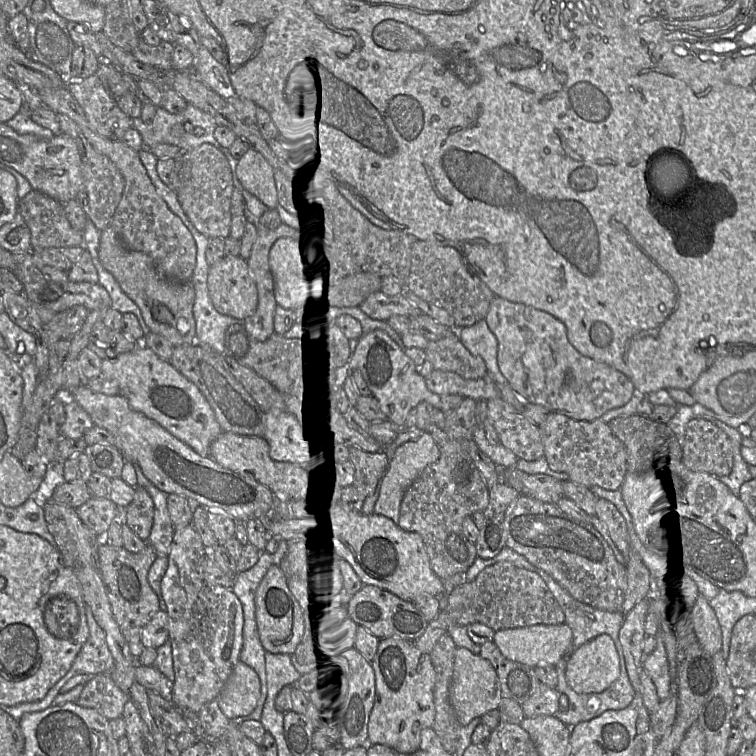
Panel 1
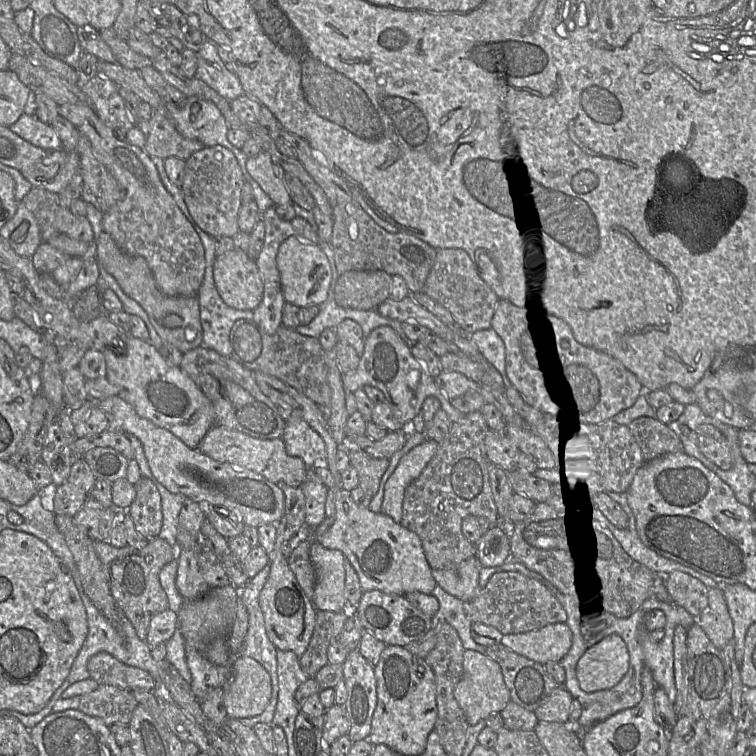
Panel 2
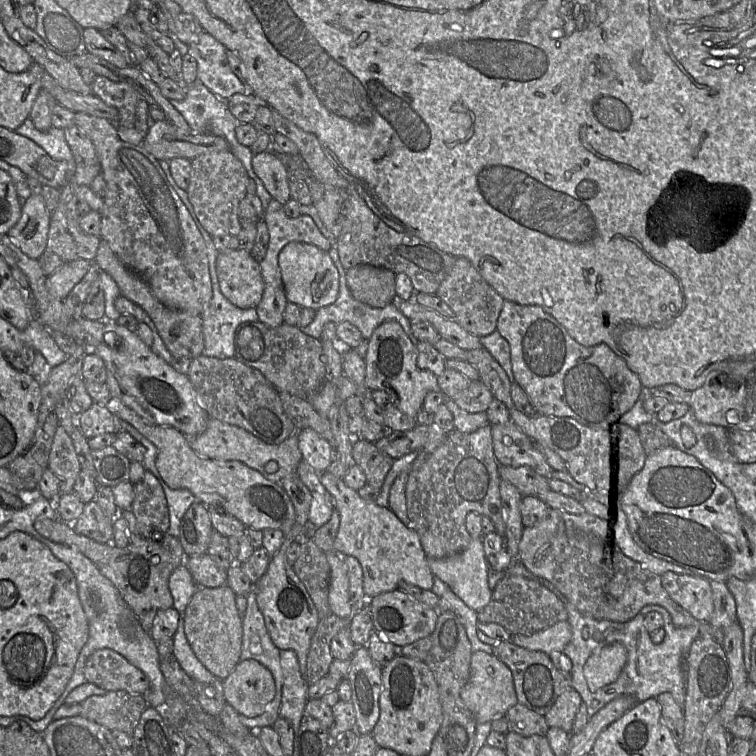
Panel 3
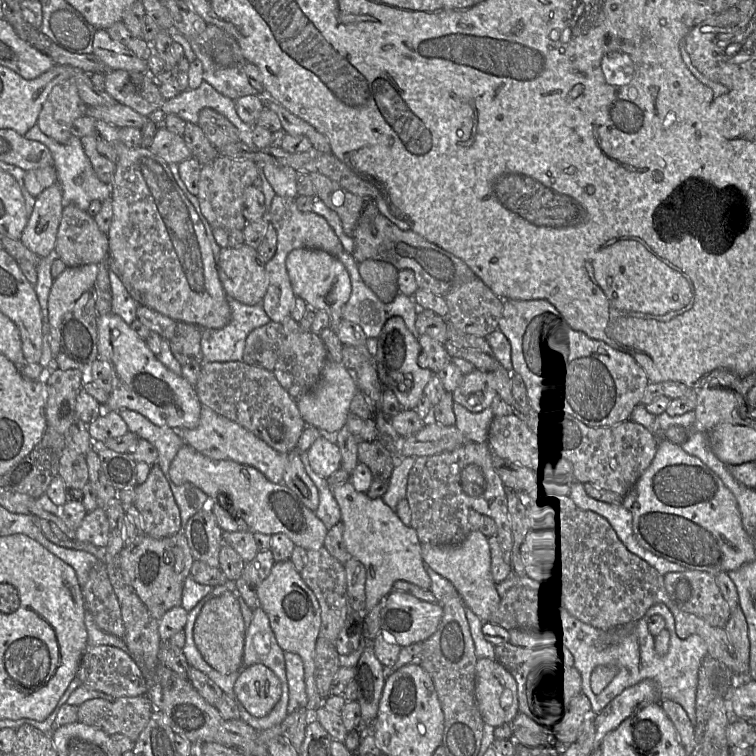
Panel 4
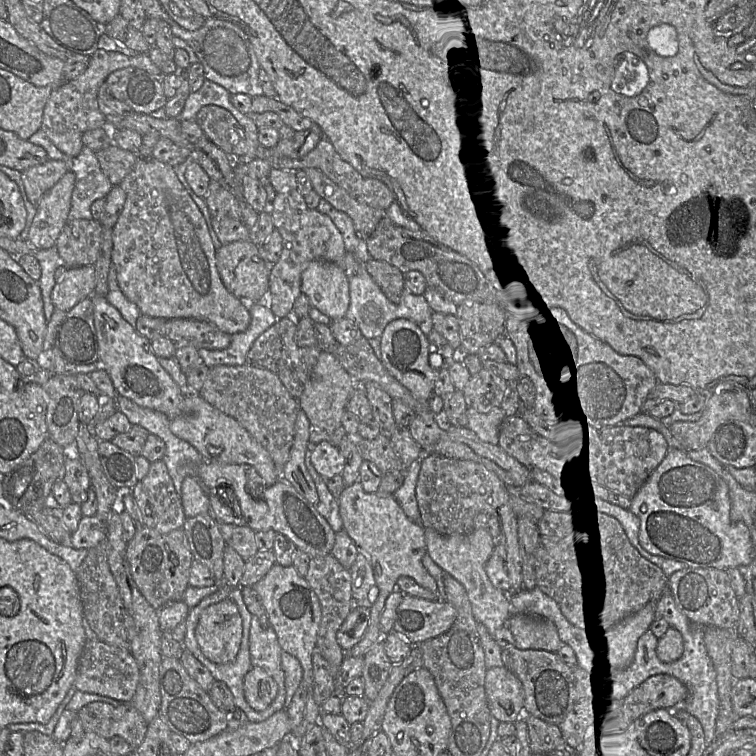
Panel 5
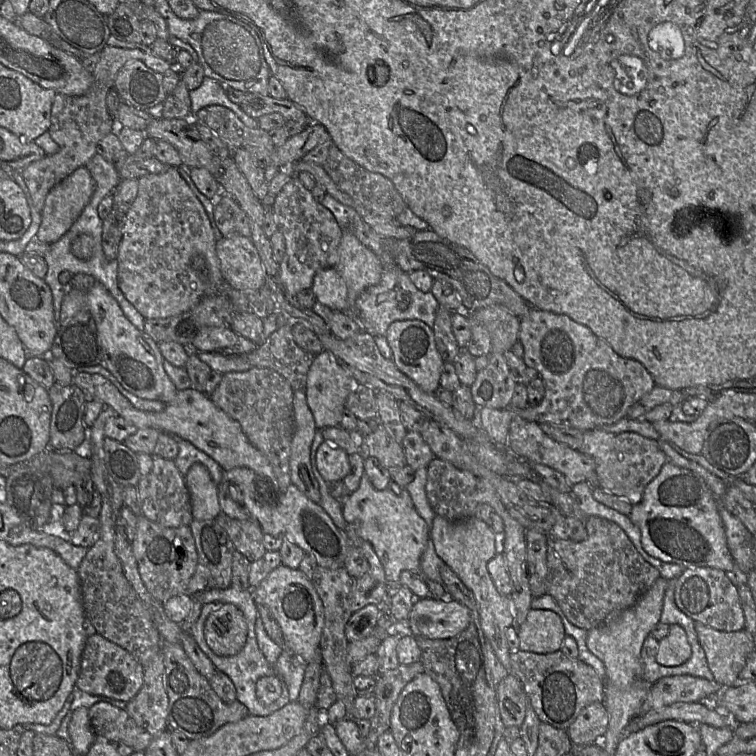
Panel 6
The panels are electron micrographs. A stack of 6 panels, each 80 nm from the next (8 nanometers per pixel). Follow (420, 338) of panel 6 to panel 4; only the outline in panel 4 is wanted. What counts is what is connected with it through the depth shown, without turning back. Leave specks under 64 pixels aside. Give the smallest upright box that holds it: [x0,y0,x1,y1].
[373,317,437,410]

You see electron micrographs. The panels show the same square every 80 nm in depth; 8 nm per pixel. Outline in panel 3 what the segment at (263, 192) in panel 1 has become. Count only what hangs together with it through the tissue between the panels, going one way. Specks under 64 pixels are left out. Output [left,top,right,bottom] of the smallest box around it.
[252,151,290,204]

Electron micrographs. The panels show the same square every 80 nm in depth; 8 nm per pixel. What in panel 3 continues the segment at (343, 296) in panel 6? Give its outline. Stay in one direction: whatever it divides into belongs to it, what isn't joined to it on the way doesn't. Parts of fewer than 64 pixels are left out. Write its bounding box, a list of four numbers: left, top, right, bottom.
[278,242,339,310]

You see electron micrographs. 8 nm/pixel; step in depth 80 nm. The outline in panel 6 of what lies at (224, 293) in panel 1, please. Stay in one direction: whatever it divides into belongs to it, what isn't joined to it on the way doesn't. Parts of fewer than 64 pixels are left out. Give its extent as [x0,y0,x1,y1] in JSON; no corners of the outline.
[216,235,266,290]

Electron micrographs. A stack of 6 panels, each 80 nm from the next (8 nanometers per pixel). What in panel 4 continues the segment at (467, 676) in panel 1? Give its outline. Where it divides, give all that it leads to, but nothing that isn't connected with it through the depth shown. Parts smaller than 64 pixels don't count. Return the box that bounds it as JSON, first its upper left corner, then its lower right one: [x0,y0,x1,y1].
[475,660,519,727]

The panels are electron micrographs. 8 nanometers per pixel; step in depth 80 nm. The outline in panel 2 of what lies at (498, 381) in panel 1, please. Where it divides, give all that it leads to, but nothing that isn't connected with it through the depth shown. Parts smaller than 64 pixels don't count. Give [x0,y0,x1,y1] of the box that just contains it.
[468,328,513,387]

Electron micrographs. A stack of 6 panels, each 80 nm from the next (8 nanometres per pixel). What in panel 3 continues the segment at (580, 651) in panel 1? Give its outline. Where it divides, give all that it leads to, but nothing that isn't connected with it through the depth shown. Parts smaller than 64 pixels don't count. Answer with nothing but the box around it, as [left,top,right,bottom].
[583,643,627,693]

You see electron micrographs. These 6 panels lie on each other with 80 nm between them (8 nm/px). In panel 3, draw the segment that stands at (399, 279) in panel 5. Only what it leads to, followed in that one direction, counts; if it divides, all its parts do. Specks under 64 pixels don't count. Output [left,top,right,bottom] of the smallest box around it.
[346,264,396,308]

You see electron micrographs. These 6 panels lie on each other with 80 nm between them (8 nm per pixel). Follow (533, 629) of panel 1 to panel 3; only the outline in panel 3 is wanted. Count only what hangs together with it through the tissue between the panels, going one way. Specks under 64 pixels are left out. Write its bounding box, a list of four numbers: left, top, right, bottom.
[510,620,571,655]

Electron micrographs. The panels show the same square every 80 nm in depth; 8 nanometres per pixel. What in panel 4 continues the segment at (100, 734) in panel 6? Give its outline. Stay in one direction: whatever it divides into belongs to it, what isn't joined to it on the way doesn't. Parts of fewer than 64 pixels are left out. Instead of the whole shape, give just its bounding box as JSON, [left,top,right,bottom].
[78,695,154,742]

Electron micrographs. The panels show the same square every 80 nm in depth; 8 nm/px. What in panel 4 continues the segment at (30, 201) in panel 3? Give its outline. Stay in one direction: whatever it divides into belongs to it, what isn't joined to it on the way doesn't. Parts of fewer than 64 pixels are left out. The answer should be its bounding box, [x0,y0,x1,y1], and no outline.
[19,182,63,257]

